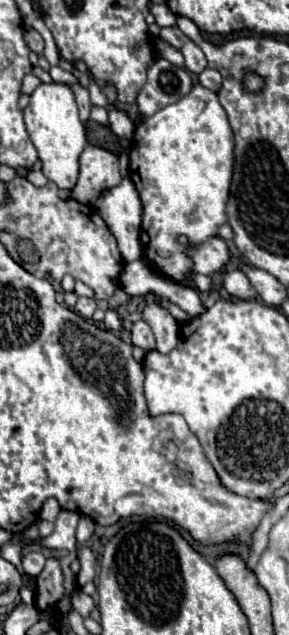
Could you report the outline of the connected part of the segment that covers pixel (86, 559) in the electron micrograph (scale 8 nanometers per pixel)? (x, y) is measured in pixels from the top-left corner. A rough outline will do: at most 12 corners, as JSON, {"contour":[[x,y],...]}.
{"contour":[[79,548],[81,570],[77,586],[85,586],[95,578],[95,556],[91,548]]}

